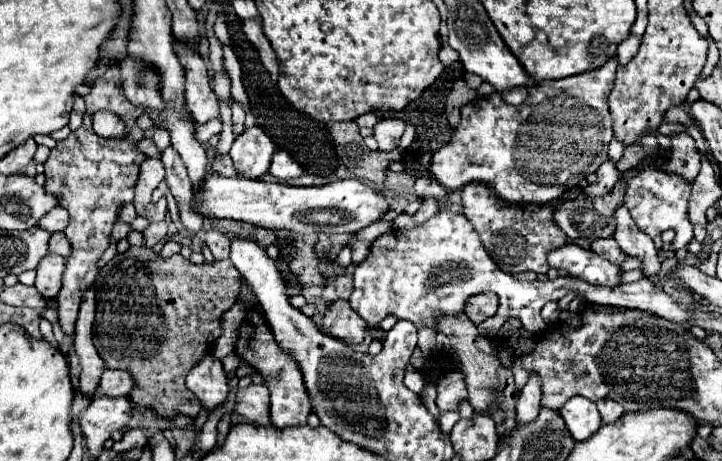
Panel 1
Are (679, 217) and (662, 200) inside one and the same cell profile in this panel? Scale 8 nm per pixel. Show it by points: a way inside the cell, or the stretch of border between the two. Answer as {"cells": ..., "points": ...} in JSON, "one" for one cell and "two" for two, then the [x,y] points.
{"cells":"one","points":[[673,214]]}

